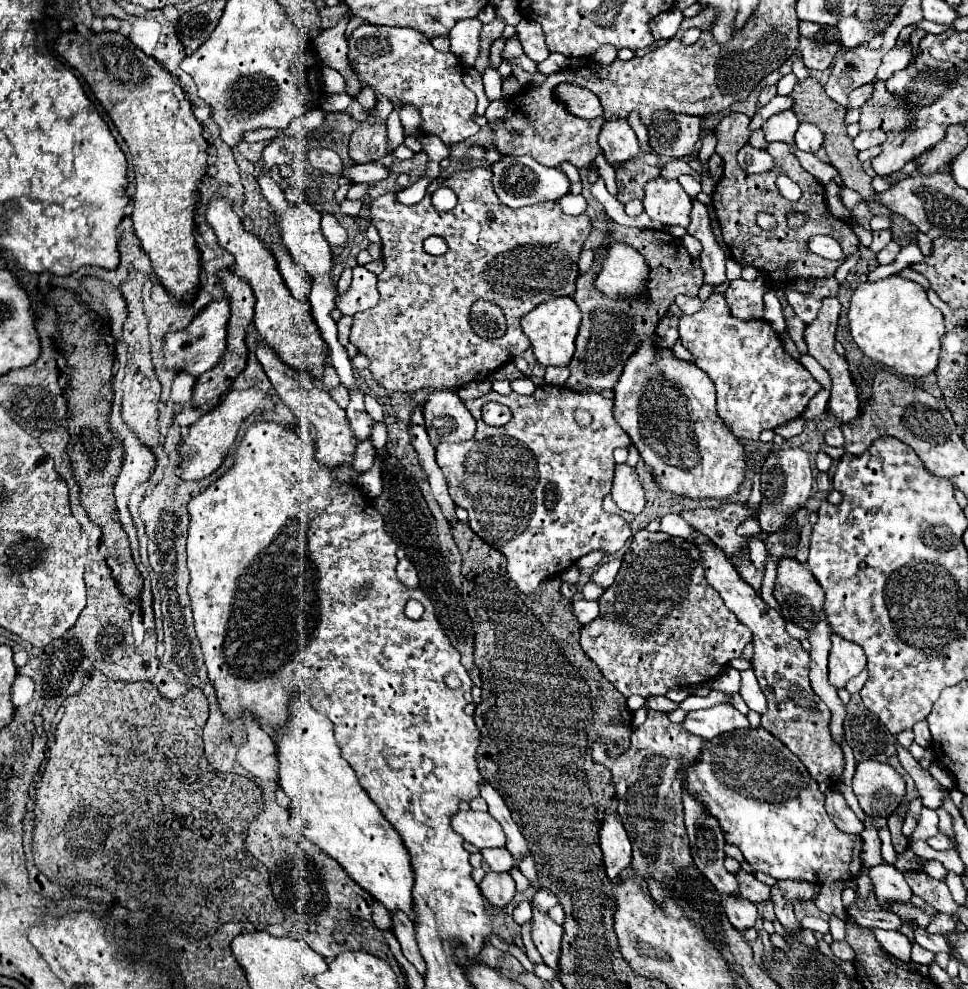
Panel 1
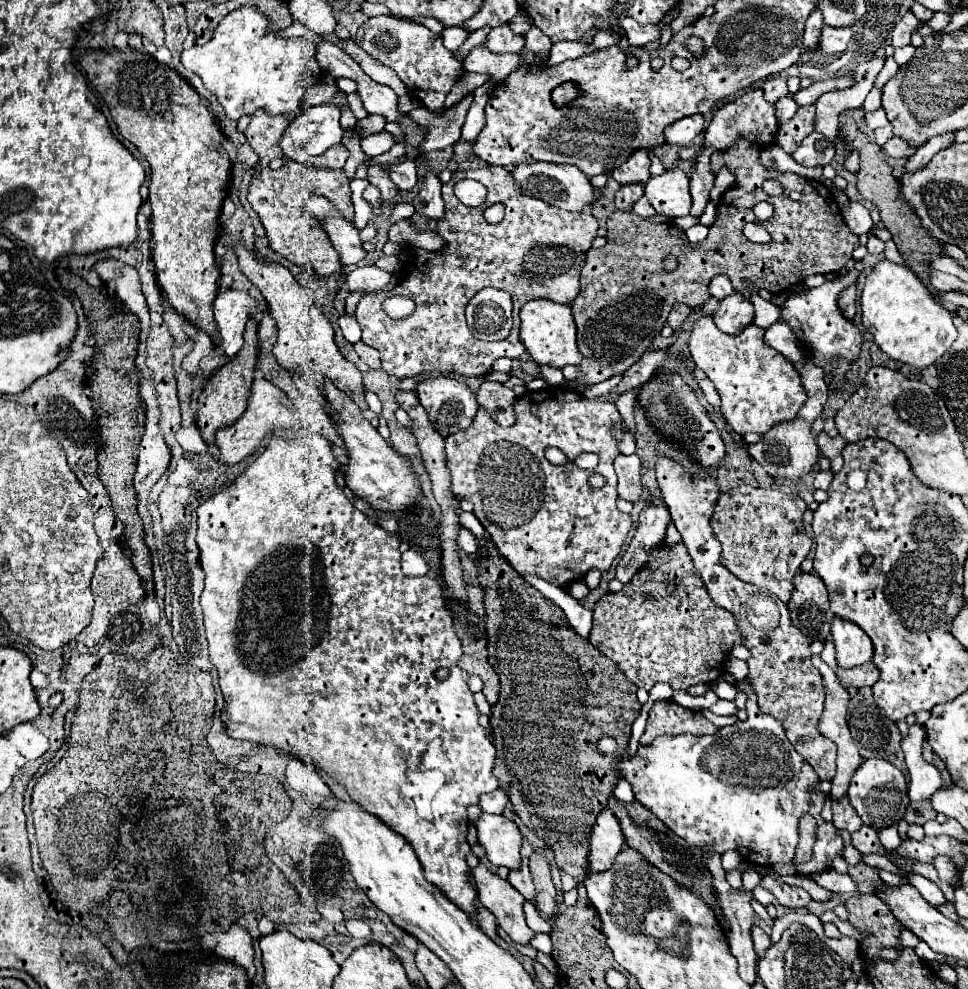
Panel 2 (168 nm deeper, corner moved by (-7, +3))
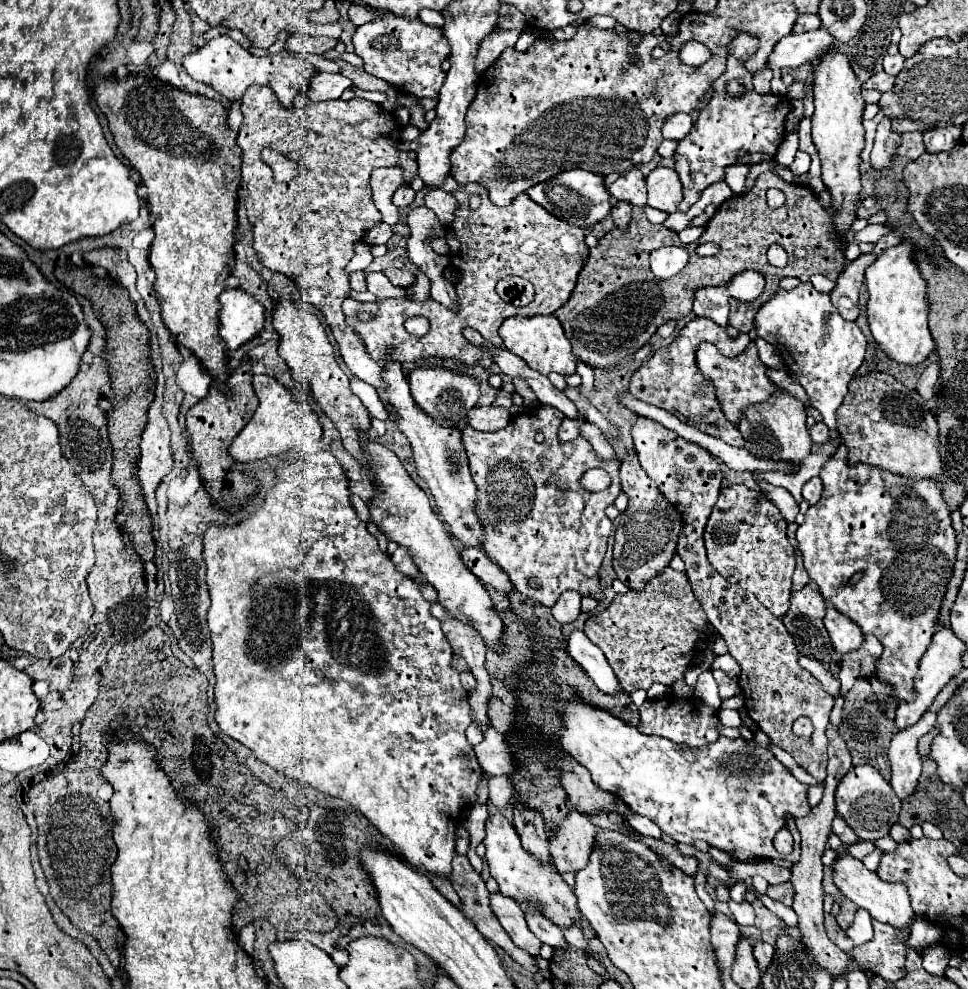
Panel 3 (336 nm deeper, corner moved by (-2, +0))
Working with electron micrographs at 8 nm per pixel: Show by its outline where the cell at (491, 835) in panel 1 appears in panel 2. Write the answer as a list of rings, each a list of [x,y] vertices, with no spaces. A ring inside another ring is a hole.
[[[481,814],[477,822],[477,836],[487,850],[487,858],[491,864],[519,870],[523,838],[515,822],[505,816]]]

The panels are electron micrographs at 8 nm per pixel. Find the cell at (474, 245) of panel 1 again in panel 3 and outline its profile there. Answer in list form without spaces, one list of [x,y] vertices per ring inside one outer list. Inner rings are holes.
[[[480,183],[460,185],[452,195],[458,201],[458,209],[454,213],[454,221],[446,227],[446,243],[450,247],[448,259],[450,267],[458,275],[456,295],[458,307],[450,309],[432,299],[428,301],[412,301],[410,297],[386,299],[378,303],[362,303],[352,297],[344,299],[342,309],[350,327],[360,335],[362,343],[368,349],[368,355],[380,365],[388,363],[414,363],[426,359],[452,359],[460,361],[468,367],[476,365],[480,359],[490,359],[490,351],[484,347],[474,347],[462,335],[464,327],[474,327],[480,335],[492,343],[494,347],[504,349],[504,341],[500,341],[498,329],[504,319],[510,315],[550,315],[560,305],[564,305],[576,285],[576,277],[580,267],[588,257],[588,245],[584,237],[586,229],[574,227],[554,215],[550,215],[544,207],[534,203],[526,193],[520,193],[508,207],[496,207],[488,191]],[[478,193],[482,197],[482,205],[478,211],[468,209],[468,195]],[[472,219],[472,223],[470,223]],[[472,227],[472,229],[470,229]],[[506,275],[518,275],[528,279],[534,289],[534,301],[526,307],[512,307],[496,295],[496,283]],[[358,311],[368,311],[374,315],[372,321],[360,323],[356,319]],[[410,317],[426,317],[430,321],[430,331],[424,337],[410,335],[404,323]]]

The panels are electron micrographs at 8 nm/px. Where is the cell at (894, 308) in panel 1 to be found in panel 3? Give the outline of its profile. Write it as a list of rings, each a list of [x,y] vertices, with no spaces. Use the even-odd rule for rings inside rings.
[[[900,243],[880,255],[866,269],[866,287],[868,287],[868,305],[866,319],[872,331],[874,341],[882,351],[904,365],[918,365],[926,361],[936,351],[936,341],[928,329],[928,301],[926,285],[920,277],[916,263],[912,261],[912,243]]]

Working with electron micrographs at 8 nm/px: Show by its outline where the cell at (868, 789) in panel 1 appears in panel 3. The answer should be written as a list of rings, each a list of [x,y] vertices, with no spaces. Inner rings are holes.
[[[856,765],[844,775],[836,789],[836,811],[846,819],[854,833],[864,841],[876,841],[884,837],[890,827],[898,821],[900,799],[896,797],[890,783],[872,765]]]

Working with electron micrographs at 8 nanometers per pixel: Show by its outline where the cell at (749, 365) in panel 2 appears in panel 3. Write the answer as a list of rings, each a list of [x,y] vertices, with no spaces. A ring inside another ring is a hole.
[[[702,341],[696,349],[696,363],[698,363],[698,369],[700,373],[714,385],[716,389],[716,397],[718,397],[718,403],[720,403],[720,409],[724,411],[726,419],[734,425],[738,425],[744,417],[744,409],[748,409],[750,405],[756,405],[756,403],[764,403],[768,401],[774,391],[776,391],[776,383],[768,377],[768,371],[770,367],[766,367],[760,357],[758,357],[758,347],[754,341],[748,343],[746,351],[736,355],[736,357],[724,357],[712,343],[708,341]]]

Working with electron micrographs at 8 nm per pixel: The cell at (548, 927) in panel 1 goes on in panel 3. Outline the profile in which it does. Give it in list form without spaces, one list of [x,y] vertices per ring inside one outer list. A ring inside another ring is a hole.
[[[520,803],[514,805],[514,825],[516,831],[522,839],[522,847],[526,849],[526,853],[530,853],[532,857],[550,863],[550,841],[548,841],[548,829],[544,825],[544,819],[538,811],[526,809]]]

